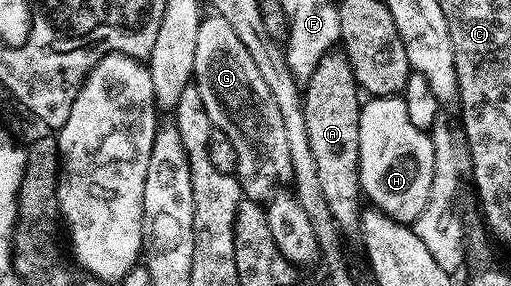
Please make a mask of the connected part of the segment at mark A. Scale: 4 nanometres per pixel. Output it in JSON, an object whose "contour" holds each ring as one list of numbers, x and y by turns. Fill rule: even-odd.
{"contour":[[343,51,328,53,322,59,322,63,314,69,314,75,307,77,302,96,306,115,306,135,310,138,310,151,314,151,318,183,322,187,326,204,330,207,330,215,334,215,334,223,338,223,345,238,359,238,362,194,358,127,362,93,354,79,354,71,350,67,348,56]]}

